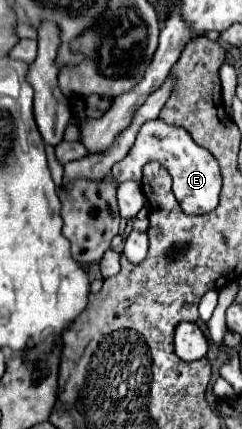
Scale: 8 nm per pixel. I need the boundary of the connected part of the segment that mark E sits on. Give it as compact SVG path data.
M160 118L144 122L132 150L126 154L124 160L120 160L112 168L112 176L118 184L128 182L128 180L134 180L140 184L142 168L148 162L160 162L162 166L166 166L166 170L170 172L170 176L174 180L174 196L186 214L202 216L202 214L212 212L218 206L218 198L220 198L220 190L222 190L220 166L206 148L200 148L192 140L192 136L184 130L184 126L172 126Z

